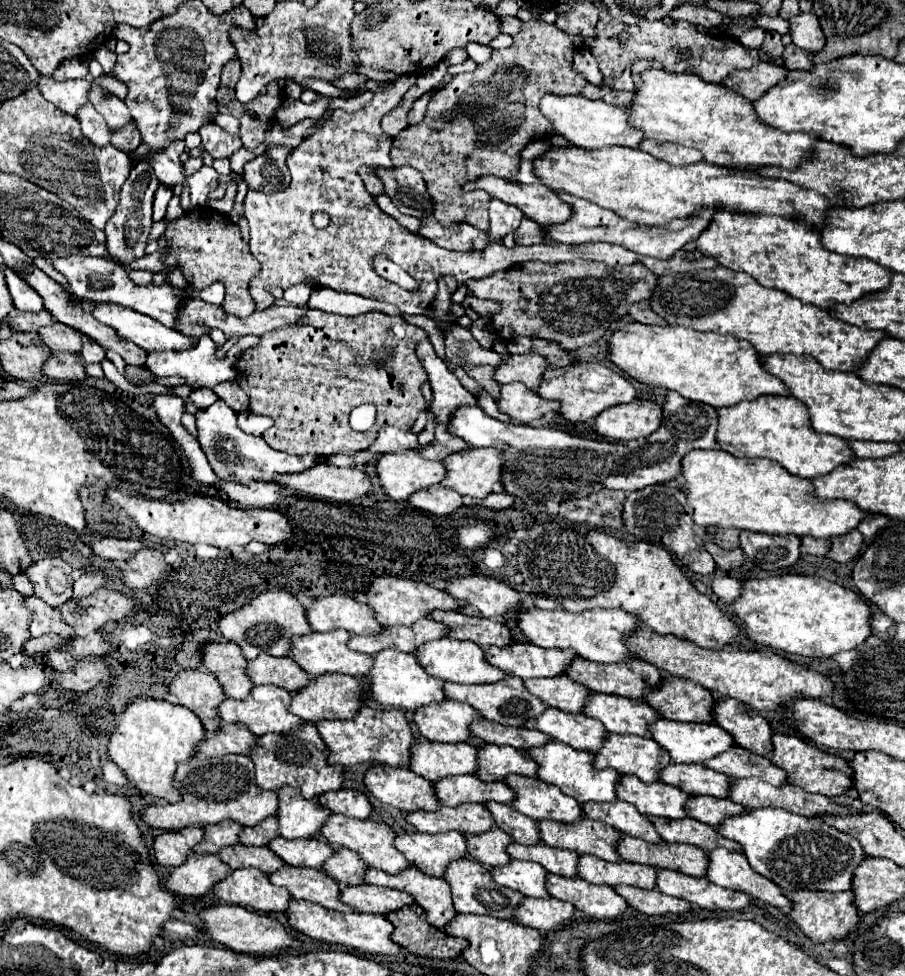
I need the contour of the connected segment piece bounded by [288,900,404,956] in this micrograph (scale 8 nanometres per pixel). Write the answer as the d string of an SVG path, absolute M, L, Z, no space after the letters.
M290 900L288 918L292 928L304 932L306 936L312 936L316 940L324 940L330 944L338 944L338 946L346 946L362 952L370 950L370 954L382 954L382 956L398 956L404 950L396 942L392 942L394 926L386 916L380 916L380 914L362 914L362 912L340 914L336 910L328 910L320 904L312 904L306 900Z

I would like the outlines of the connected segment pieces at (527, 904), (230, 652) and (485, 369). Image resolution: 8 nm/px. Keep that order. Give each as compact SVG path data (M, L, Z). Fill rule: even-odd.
M524 898L516 910L516 920L540 932L554 932L574 920L576 908L556 898Z
M232 642L206 644L202 650L202 662L210 672L216 674L228 698L244 700L244 696L252 692L254 684L252 680L248 680L246 674L248 660L244 658L244 652L240 652L238 644Z
M464 366L464 370L466 370L466 374L470 376L470 378L474 378L492 398L494 396L500 396L500 384L496 384L496 380L494 380L494 366Z

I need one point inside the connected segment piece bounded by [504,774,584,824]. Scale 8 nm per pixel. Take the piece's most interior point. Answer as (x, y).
(540, 801)

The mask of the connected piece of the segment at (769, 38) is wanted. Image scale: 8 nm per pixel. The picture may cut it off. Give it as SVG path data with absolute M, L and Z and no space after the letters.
M768 32L764 42L762 42L762 48L764 52L770 56L770 58L782 58L782 50L784 50L784 44L782 44L782 34L778 32Z

